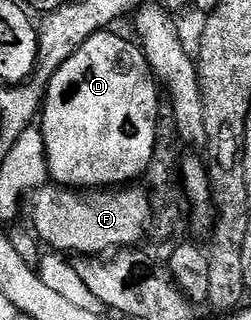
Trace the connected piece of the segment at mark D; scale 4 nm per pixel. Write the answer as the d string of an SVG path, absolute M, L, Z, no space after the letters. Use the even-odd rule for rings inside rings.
M102 31L87 39L87 43L55 71L45 90L41 130L47 147L49 176L56 184L78 191L125 187L136 182L133 181L136 177L137 180L144 178L155 151L159 82L140 44L113 32L117 31Z

